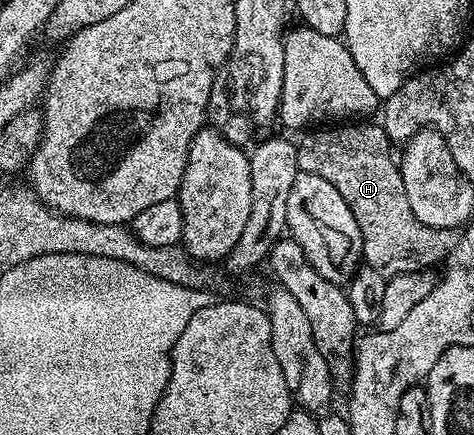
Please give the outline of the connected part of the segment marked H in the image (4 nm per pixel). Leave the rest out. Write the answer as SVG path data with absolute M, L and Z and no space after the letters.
M366 122L337 123L335 127L327 125L319 129L304 132L297 146L297 166L300 172L315 173L326 179L343 196L355 221L359 225L364 264L374 268L386 279L396 274L409 273L412 270L432 268L448 257L453 246L452 230L428 227L415 217L411 203L407 200L403 179L398 162L385 150L387 138L384 126L379 123L365 125Z

